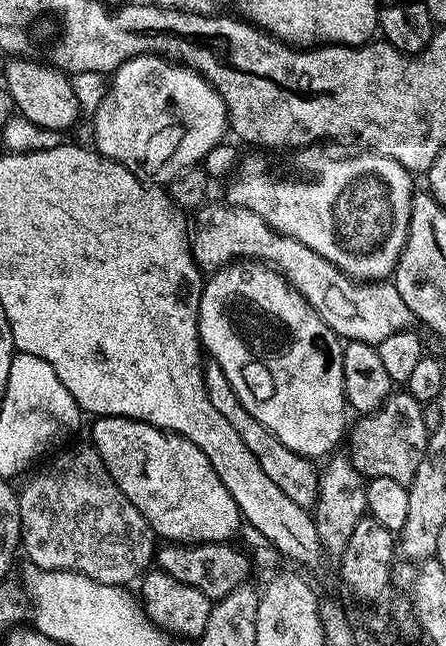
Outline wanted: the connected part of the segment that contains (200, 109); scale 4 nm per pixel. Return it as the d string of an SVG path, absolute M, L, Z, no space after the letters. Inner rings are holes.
M133 55L111 77L105 98L91 121L96 135L94 148L101 156L133 172L138 179L164 186L182 170L199 165L207 152L225 139L228 115L220 95L198 74L160 56L144 55L147 56Z

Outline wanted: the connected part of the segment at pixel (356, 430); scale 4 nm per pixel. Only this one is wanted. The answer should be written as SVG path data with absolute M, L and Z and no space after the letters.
M406 390L397 391L388 397L384 402L383 408L370 412L359 417L356 425L351 425L350 435L347 437L346 444L352 447L350 459L352 465L357 468L360 475L365 478L394 478L394 482L402 482L409 485L418 470L418 462L426 454L428 437L430 435L430 424L424 421L425 409L414 399Z

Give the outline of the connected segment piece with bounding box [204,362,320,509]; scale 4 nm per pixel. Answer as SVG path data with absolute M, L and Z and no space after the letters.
M212 362L205 367L204 385L212 408L218 410L218 414L222 414L222 418L226 418L226 422L230 422L230 426L234 426L234 430L238 430L238 438L242 438L242 442L246 442L246 447L250 449L250 454L254 454L254 458L258 458L258 466L262 466L262 470L266 470L270 482L274 482L274 486L278 486L278 490L282 490L282 494L286 494L286 498L290 498L290 502L298 502L298 506L311 509L320 492L318 468L312 465L315 463L309 457L300 456L294 450L287 448L273 432L266 430L266 426L262 426L262 422L258 422L254 418L254 414L250 414L250 410L246 410L246 406L242 406L238 394L234 394L234 390L230 386L230 378L226 378L222 366Z

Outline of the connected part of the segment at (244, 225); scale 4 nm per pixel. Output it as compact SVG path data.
M224 202L221 204L212 203L205 203L204 207L197 208L194 212L196 224L194 220L194 231L191 233L190 243L192 257L201 269L223 268L233 258L251 258L253 261L265 260L268 263L265 265L271 266L288 281L291 287L299 290L302 298L308 300L309 306L326 322L326 326L330 326L330 330L334 330L337 336L348 342L357 340L363 344L375 346L386 338L390 338L390 334L405 331L411 325L408 323L413 323L414 317L410 306L406 306L406 302L402 302L402 294L398 294L395 283L357 282L330 262L326 262L318 254L314 254L314 250L310 250L310 246L302 246L302 242L273 230L265 220L258 218L258 214L245 208L233 208Z

